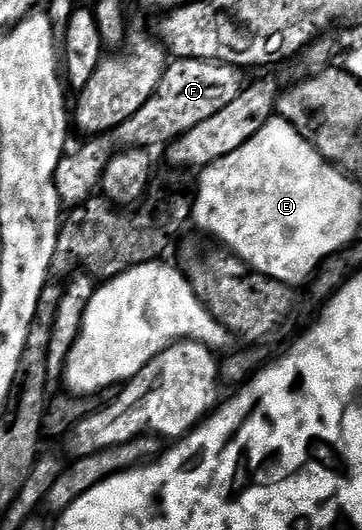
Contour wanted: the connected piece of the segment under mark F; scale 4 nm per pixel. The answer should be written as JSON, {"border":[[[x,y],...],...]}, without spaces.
{"border":[[[173,59],[165,66],[165,74],[159,87],[127,119],[118,129],[112,132],[93,135],[88,138],[86,145],[77,150],[66,152],[57,168],[57,194],[61,197],[61,204],[65,207],[82,205],[88,197],[98,192],[101,176],[115,152],[113,141],[117,147],[127,149],[156,150],[156,145],[168,146],[169,142],[182,137],[191,127],[203,123],[203,119],[211,119],[218,111],[223,111],[227,103],[232,103],[241,94],[243,82],[242,70],[235,65],[220,65],[217,61],[196,61],[195,59]]]}

